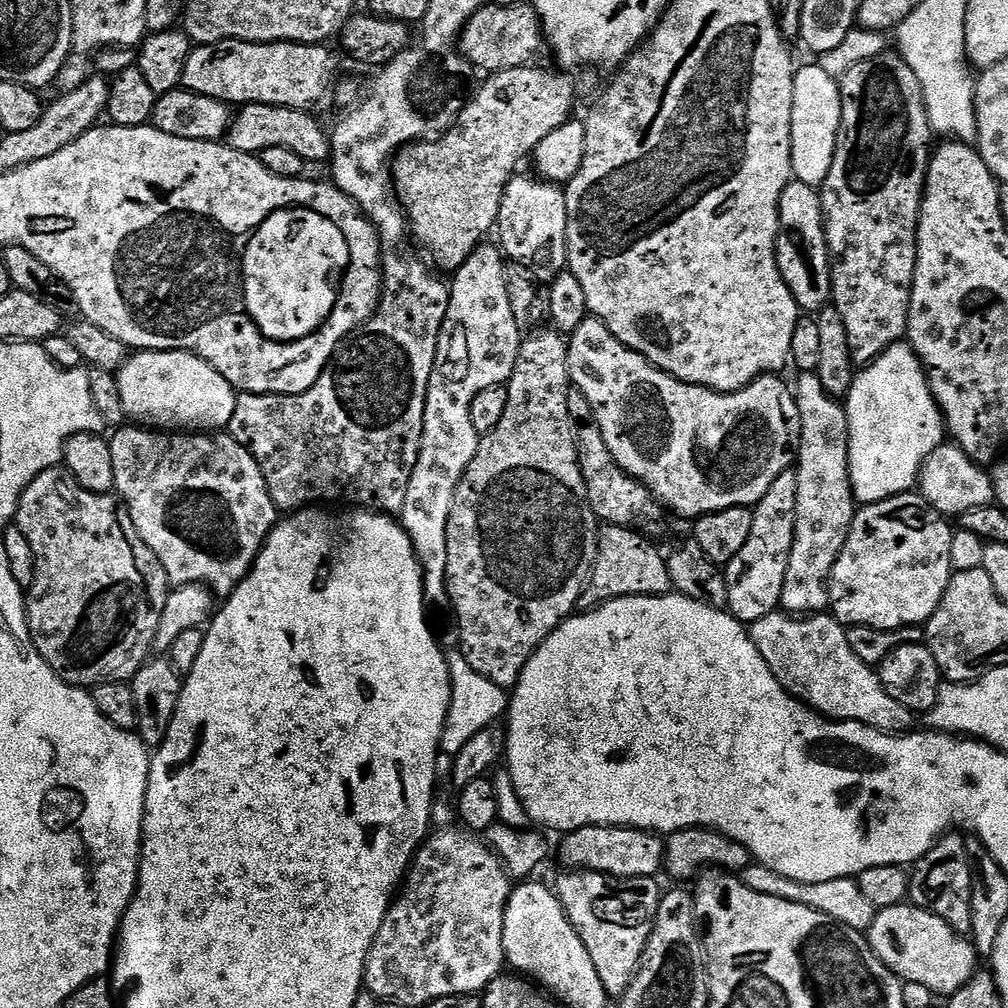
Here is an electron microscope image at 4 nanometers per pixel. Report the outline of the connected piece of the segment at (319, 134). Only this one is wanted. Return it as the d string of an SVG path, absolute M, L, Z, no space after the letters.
M246 104L240 112L231 117L226 133L226 142L234 150L259 154L274 146L282 146L286 150L294 150L298 158L309 165L320 164L329 159L330 136L311 115L311 111L302 108L287 108L286 106L270 106L269 104Z

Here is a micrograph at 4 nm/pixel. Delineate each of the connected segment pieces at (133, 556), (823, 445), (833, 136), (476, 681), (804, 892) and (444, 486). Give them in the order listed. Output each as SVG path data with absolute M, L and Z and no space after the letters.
M57 466L38 474L34 478L34 482L30 482L30 486L26 486L16 507L14 527L22 530L22 534L26 534L26 538L30 542L30 550L34 550L34 582L26 589L26 611L28 629L40 657L68 684L95 686L115 680L131 681L132 677L136 675L136 671L153 655L158 634L158 622L162 622L162 609L166 607L170 585L166 570L162 570L162 562L158 562L154 550L150 550L150 546L146 546L146 542L142 542L127 507L115 495L106 492L91 492L78 486L78 482L68 471Z
M806 372L795 378L794 395L800 419L800 451L796 454L794 465L797 482L796 517L790 562L786 566L786 582L782 582L780 608L788 614L820 614L828 608L830 574L850 534L850 526L858 511L858 501L852 494L848 469L848 413L845 405L837 397L822 390L822 382L818 382L814 372Z
M819 63L797 67L794 78L794 108L790 114L792 174L795 179L813 186L823 185L834 158L838 130L842 122L842 98L838 80L826 74Z
M458 650L449 651L446 659L452 679L452 701L440 739L440 751L445 757L455 758L458 750L462 750L462 746L466 746L466 742L470 742L474 734L493 727L499 721L496 719L499 716L501 719L507 713L510 696L505 689L490 682L490 678L482 678L482 674L478 674L478 670L474 670L474 666L470 666L470 662L466 662L466 658Z
M754 862L749 868L744 869L742 879L746 887L758 894L770 894L770 898L782 898L786 902L810 906L814 910L826 914L831 920L836 920L839 924L845 924L863 933L867 933L878 911L874 902L869 902L863 896L859 879L850 876L834 878L834 882L794 882L790 878L782 878L782 874L774 874L774 870Z
M481 243L470 254L470 258L460 267L450 280L450 306L446 310L444 325L436 347L434 370L430 374L426 410L424 411L424 429L420 442L418 462L406 490L406 502L398 514L398 523L406 530L420 568L424 571L424 599L448 600L448 583L446 582L446 526L450 518L450 506L456 493L462 474L470 466L474 454L480 445L481 433L474 430L470 422L470 406L482 390L490 386L507 385L518 358L522 343L522 329L516 320L516 309L512 306L512 296L508 293L509 277L504 277L506 257L495 243Z

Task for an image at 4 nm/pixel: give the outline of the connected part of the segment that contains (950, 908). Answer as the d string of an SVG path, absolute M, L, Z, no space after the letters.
M945 834L926 855L917 860L910 872L910 900L918 908L932 912L956 932L972 930L972 857L968 854L965 837Z

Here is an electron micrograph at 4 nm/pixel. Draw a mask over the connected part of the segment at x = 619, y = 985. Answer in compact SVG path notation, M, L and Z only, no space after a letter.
M568 870L554 883L554 891L560 898L560 904L566 909L568 921L576 928L582 938L586 950L590 954L590 962L594 962L594 970L598 970L598 978L602 978L602 986L609 997L622 998L627 992L636 971L640 969L640 959L648 945L650 934L656 925L656 915L662 895L660 880L651 876L638 878L618 878L608 876L604 872L585 872Z

